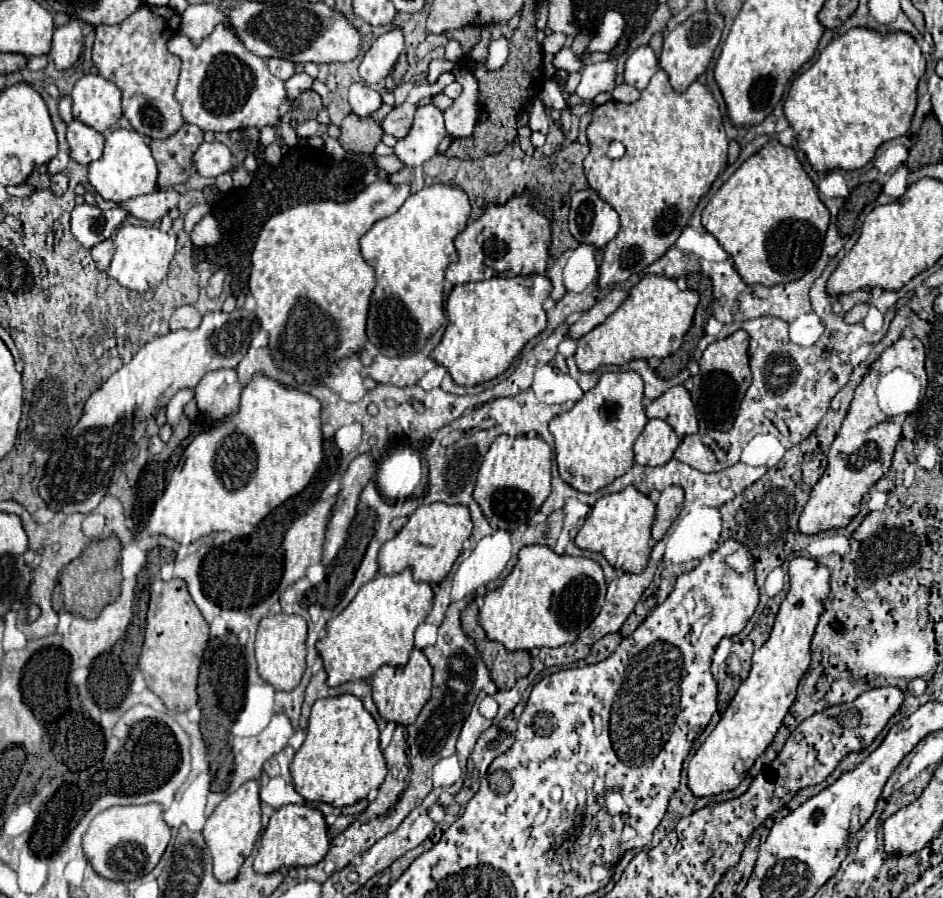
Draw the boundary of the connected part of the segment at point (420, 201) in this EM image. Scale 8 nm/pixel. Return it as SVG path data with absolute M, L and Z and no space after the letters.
M434 184L428 188L422 188L408 196L408 200L402 204L402 208L388 216L378 220L362 238L360 238L360 250L362 258L374 268L376 272L376 288L370 302L368 312L368 340L386 356L412 356L420 352L426 344L426 340L440 328L444 320L444 272L452 258L456 260L456 248L454 238L466 228L470 214L470 202L464 190L454 186L442 186Z

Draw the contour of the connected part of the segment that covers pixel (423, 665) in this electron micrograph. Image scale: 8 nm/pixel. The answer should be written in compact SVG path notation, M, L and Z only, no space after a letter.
M412 650L408 664L402 668L382 666L372 678L372 698L384 720L408 726L416 720L422 706L432 694L432 666L420 650Z

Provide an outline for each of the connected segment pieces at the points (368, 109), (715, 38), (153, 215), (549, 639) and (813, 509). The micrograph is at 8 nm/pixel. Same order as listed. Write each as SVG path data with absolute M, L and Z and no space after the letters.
M356 82L350 86L350 92L348 92L348 102L350 102L350 108L356 116L360 118L366 118L370 116L372 112L376 112L380 106L382 106L382 96L376 88L370 88L362 82Z
M698 12L696 16L688 18L684 24L676 26L672 32L664 36L662 52L660 52L660 68L668 74L670 84L676 92L684 92L692 82L698 80L698 76L704 74L706 66L712 60L712 54L720 42L724 28L724 18L720 14L708 14Z
M154 190L152 194L136 196L128 202L124 202L122 206L126 210L130 210L130 214L136 216L136 218L156 222L162 216L166 216L172 208L176 208L178 200L180 200L178 190Z
M526 546L518 554L518 564L514 570L502 580L502 586L494 592L488 592L484 604L480 608L480 626L484 628L486 636L494 642L500 642L506 650L532 650L532 648L558 648L564 644L572 644L580 632L598 616L604 606L606 596L606 582L598 562L568 556L568 554L554 554L548 546Z
M900 338L890 348L886 348L864 374L860 386L854 392L854 400L842 422L842 428L830 446L826 472L812 488L810 500L800 514L798 528L802 534L818 534L824 530L848 526L852 518L860 512L862 496L884 476L884 472L888 472L896 442L900 440L902 418L884 416L884 412L878 408L874 390L880 376L886 374L886 368L896 368L896 366L910 370L916 378L926 378L924 346L918 338Z

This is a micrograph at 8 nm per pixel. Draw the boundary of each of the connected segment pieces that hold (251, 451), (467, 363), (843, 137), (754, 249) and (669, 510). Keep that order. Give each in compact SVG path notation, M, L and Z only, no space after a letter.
M258 374L242 390L238 414L226 418L220 426L198 434L183 451L162 498L154 503L146 530L150 536L162 534L178 544L190 544L212 532L230 532L238 538L248 536L264 516L308 486L320 462L320 402L310 394L280 386L278 382Z
M538 274L454 286L446 300L448 326L430 358L444 366L458 386L476 386L496 378L512 364L524 344L546 328L542 302L550 290L550 280Z
M850 28L846 34L832 40L820 52L810 70L796 76L784 102L784 114L794 132L804 128L810 132L810 138L806 142L798 142L798 146L806 154L812 170L820 176L838 168L860 170L874 158L880 144L904 136L916 110L916 86L926 70L924 66L926 62L920 46L906 32L894 32L884 38L868 28Z
M770 140L760 152L750 156L710 198L702 210L702 226L718 240L718 244L728 252L734 262L736 272L746 284L776 286L780 282L800 280L818 260L826 228L828 228L828 208L818 198L816 186L804 172L792 148L782 146L778 140Z
M670 486L660 494L660 500L656 504L656 520L652 524L652 538L660 540L670 524L676 520L676 516L682 510L684 502L684 490L680 486Z

